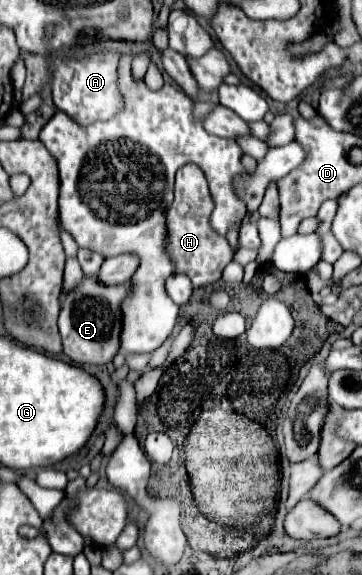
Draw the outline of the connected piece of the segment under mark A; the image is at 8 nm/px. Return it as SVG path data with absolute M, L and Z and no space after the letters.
M97 52L85 60L55 60L53 74L53 102L79 124L107 120L121 110L121 96L117 90L117 62L115 52Z

